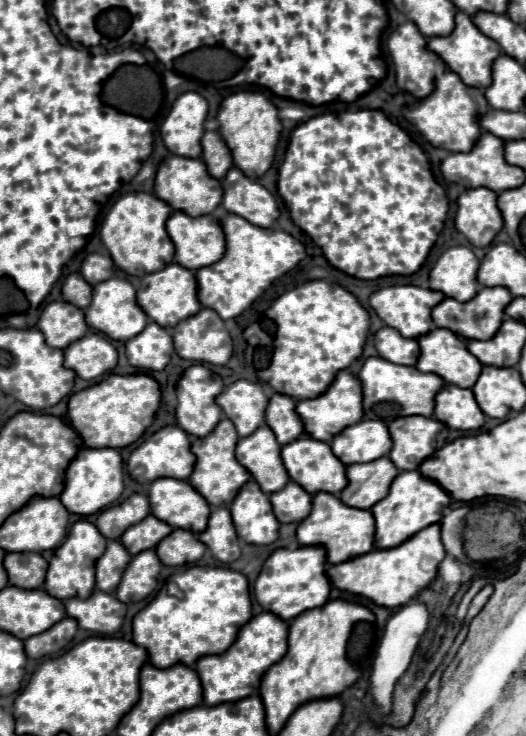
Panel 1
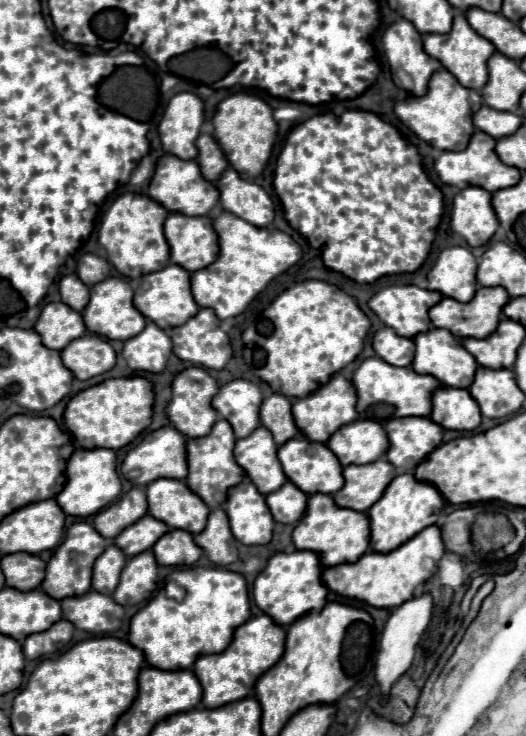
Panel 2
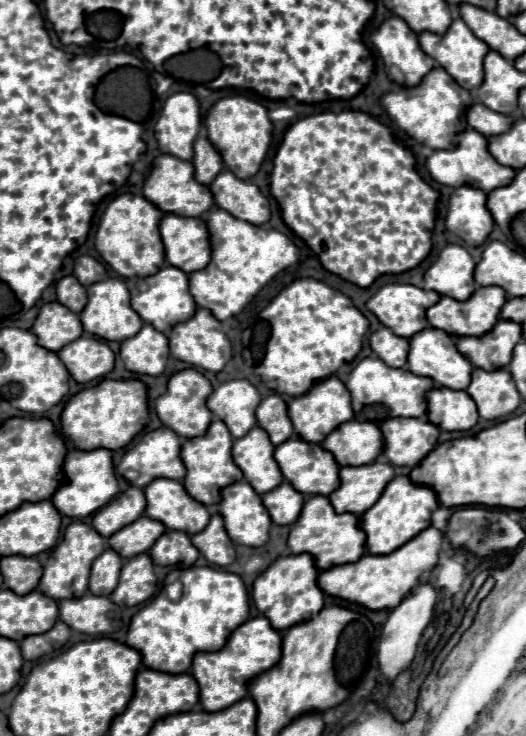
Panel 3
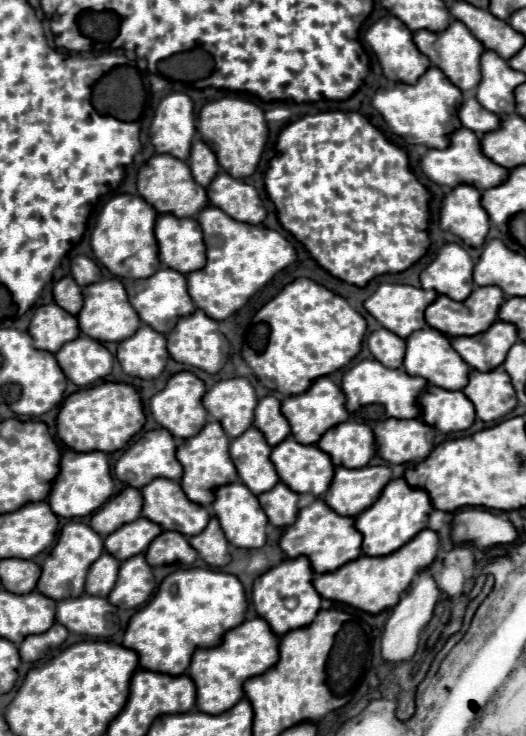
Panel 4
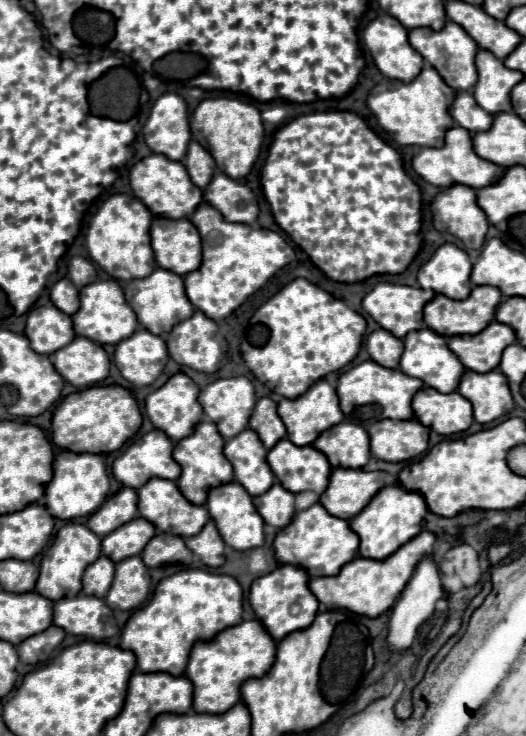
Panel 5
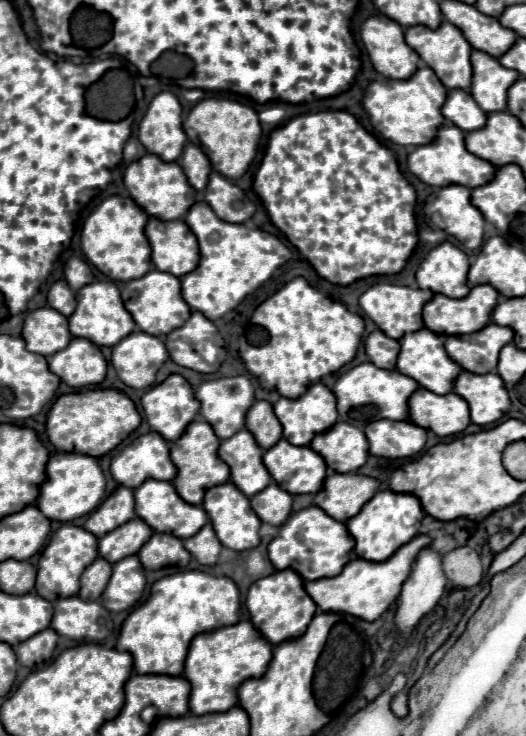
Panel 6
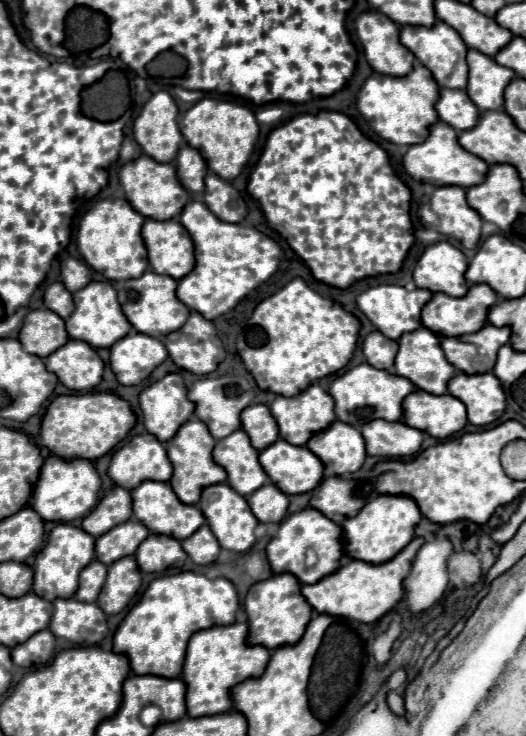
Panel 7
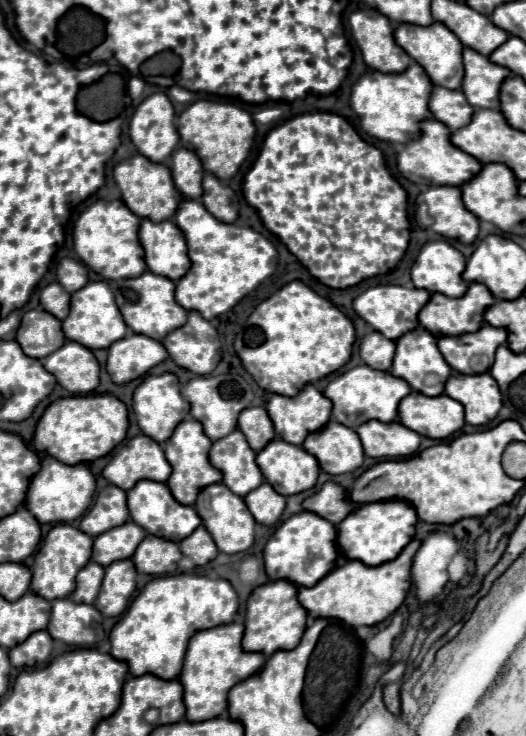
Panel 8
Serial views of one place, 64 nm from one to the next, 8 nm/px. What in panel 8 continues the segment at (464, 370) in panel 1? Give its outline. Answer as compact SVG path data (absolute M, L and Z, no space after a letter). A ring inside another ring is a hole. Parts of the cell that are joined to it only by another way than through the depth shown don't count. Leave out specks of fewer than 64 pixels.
M418 326L412 332L406 332L400 340L396 340L396 356L390 370L394 376L404 378L414 390L426 394L426 396L440 396L444 394L444 384L452 374L452 368L446 364L444 356L440 354L436 346L436 338L422 326Z

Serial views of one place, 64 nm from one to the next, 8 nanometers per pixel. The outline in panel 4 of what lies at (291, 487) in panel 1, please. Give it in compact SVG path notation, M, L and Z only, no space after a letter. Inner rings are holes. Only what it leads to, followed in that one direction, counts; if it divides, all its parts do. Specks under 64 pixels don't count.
M278 482L272 490L258 496L260 506L264 508L270 524L274 526L290 526L298 514L298 494L292 492L284 482Z

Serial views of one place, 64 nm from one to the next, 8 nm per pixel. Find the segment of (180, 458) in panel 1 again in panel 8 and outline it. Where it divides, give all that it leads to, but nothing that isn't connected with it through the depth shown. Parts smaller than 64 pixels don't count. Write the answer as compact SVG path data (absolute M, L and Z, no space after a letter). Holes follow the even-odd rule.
M138 434L112 456L104 468L104 478L122 490L130 490L140 480L166 482L170 472L162 446L150 436Z

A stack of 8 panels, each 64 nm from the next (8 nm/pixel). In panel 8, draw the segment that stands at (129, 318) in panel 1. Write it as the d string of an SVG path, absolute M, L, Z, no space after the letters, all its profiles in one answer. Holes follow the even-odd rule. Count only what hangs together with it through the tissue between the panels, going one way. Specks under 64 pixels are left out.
M88 282L80 292L72 294L72 304L70 304L70 314L62 322L64 334L68 340L74 340L90 350L98 348L108 348L112 342L120 340L126 336L128 326L124 324L124 318L116 306L116 300L112 296L112 290L108 282Z

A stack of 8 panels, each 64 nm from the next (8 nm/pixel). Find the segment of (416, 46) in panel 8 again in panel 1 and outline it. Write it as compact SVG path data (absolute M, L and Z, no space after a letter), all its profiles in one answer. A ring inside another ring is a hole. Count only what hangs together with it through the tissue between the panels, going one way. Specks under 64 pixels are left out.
M466 12L456 14L456 28L450 36L430 38L428 48L432 52L436 52L448 64L448 68L462 78L464 84L468 84L472 88L478 88L478 90L486 90L492 84L492 64L502 52L500 44L494 42L492 38L484 36Z

